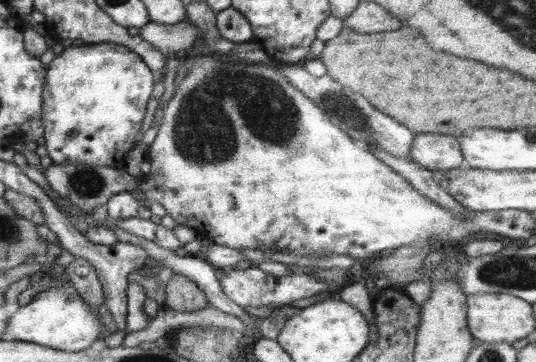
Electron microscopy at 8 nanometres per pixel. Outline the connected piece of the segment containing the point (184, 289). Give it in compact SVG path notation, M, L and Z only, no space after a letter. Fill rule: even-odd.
M173 273L165 285L166 300L163 303L177 312L191 312L210 306L206 294L198 283L182 274Z

